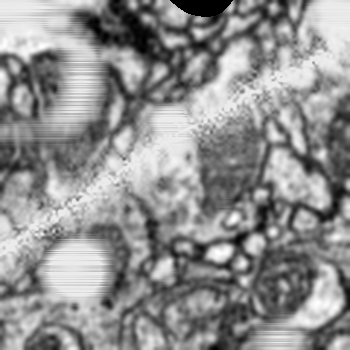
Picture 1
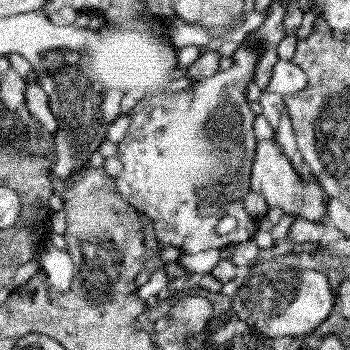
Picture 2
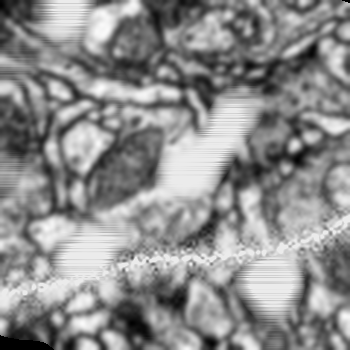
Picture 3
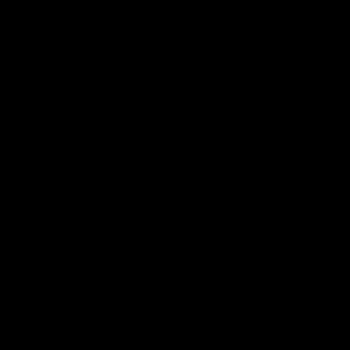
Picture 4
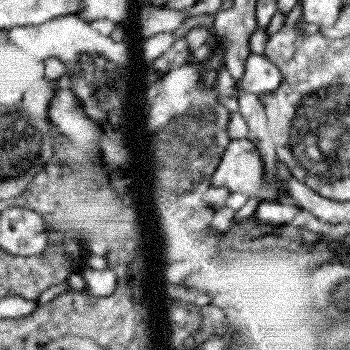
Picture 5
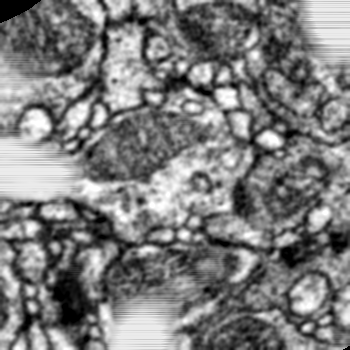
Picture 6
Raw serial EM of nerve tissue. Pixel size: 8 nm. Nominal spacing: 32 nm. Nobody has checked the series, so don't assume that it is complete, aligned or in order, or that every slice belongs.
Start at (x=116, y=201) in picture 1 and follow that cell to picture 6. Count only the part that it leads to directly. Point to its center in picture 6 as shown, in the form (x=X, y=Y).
(x=281, y=191)

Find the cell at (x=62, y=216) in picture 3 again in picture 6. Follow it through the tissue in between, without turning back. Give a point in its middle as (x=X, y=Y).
(x=36, y=125)

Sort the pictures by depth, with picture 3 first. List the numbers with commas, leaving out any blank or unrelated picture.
3, 5, 2, 1, 6

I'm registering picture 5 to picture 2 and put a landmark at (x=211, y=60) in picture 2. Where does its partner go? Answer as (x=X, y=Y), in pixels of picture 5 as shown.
(x=183, y=47)

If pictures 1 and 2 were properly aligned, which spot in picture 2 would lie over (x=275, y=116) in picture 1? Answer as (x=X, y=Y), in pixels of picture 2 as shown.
(x=266, y=115)

